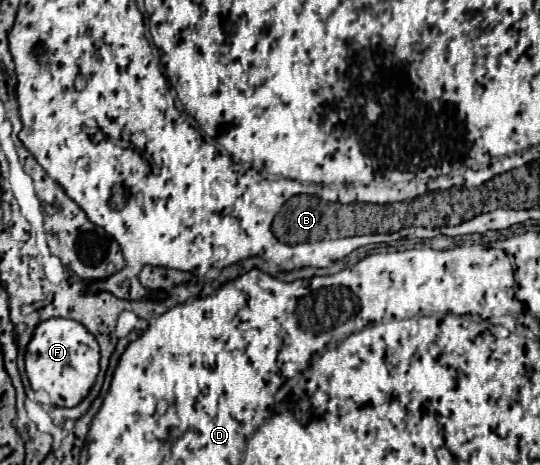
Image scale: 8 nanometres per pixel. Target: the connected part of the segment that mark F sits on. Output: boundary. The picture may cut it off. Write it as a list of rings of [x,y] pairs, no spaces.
[[[52,317],[40,323],[26,347],[26,375],[32,389],[44,389],[58,407],[74,407],[88,395],[100,371],[98,361],[100,351],[94,335],[82,323],[64,317]]]

